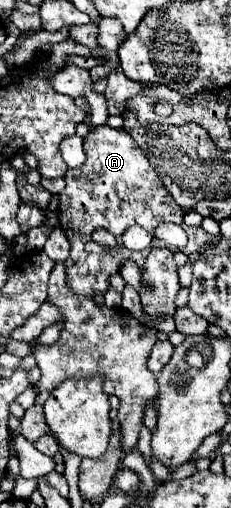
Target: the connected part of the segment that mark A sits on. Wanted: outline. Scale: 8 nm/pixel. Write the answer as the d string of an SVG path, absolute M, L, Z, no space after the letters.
M97 126L87 134L83 150L87 160L83 166L73 168L65 174L67 186L59 192L61 202L57 208L61 230L65 230L71 242L71 254L65 260L67 278L69 278L69 286L77 294L93 296L93 290L105 292L109 286L109 276L119 272L119 264L131 258L137 266L141 266L141 262L145 262L145 254L149 254L151 250L145 248L139 252L131 252L125 246L105 250L91 240L91 234L97 228L109 230L111 234L115 234L115 238L119 238L119 244L123 244L121 234L133 224L149 228L149 234L153 234L161 222L175 222L183 226L189 236L189 242L183 248L185 254L193 254L209 246L209 242L215 242L215 238L207 234L201 226L187 226L183 222L181 206L173 202L173 196L165 190L161 178L151 168L149 158L143 154L143 150L133 142L133 138L125 130Z

